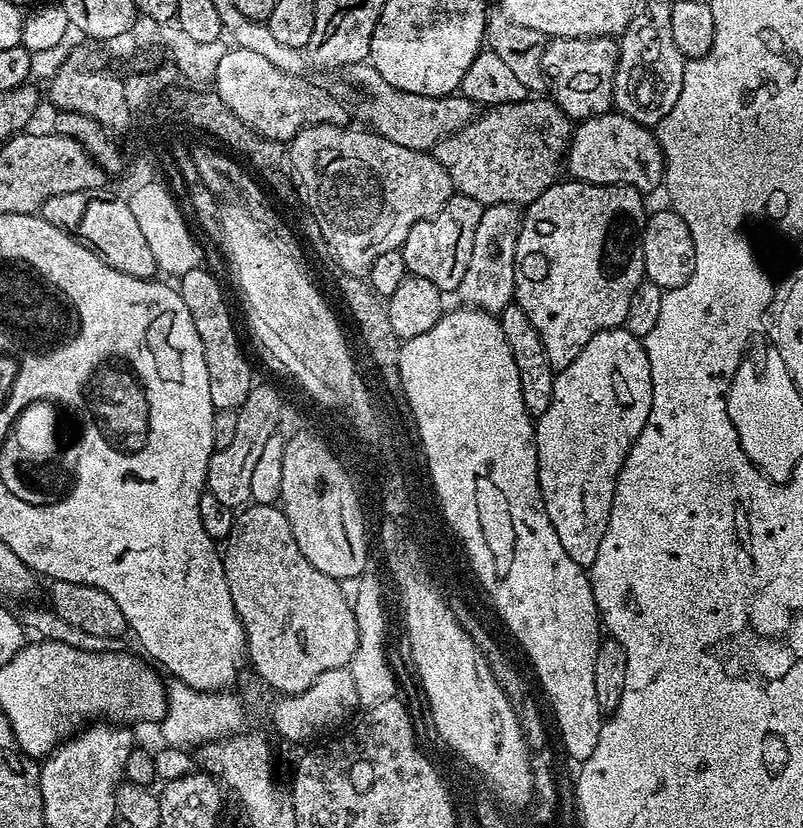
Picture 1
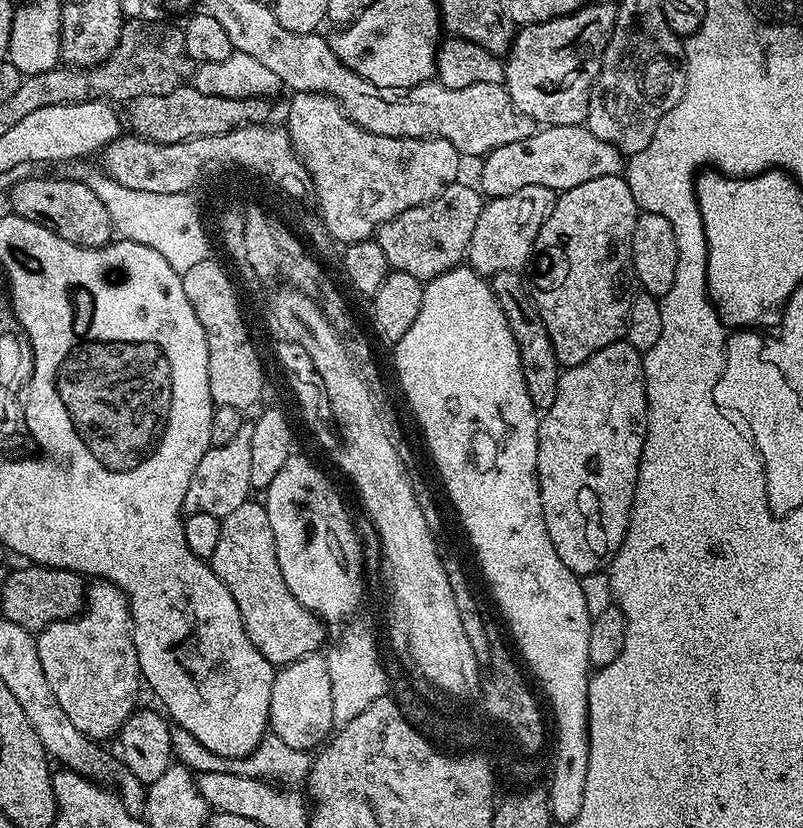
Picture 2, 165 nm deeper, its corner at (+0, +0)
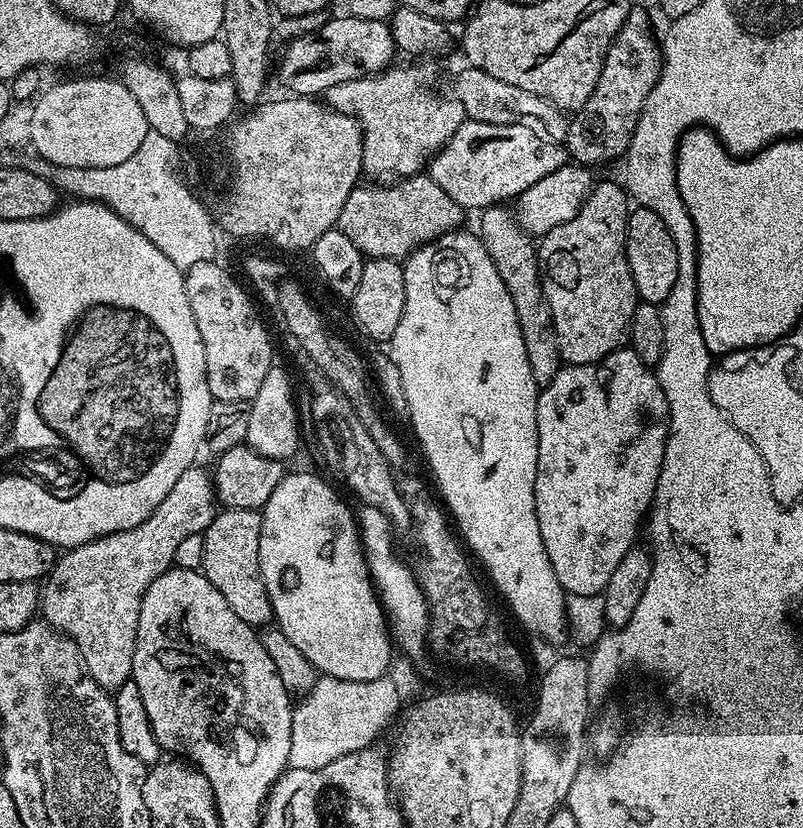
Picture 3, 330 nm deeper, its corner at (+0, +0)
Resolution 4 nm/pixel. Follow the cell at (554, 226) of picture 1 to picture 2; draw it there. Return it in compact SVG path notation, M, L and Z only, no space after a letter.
M623 175L603 176L590 178L590 182L582 182L582 186L559 193L542 222L542 230L538 230L530 261L530 291L550 334L550 342L561 369L578 366L586 362L590 354L610 346L616 340L625 339L628 311L634 295L632 235L637 215L634 194L630 194L627 179Z

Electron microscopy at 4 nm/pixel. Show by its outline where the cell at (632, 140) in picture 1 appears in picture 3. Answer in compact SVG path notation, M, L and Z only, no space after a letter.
M465 119L464 124L458 126L458 130L454 130L454 136L444 143L436 151L435 156L428 161L426 174L434 182L438 182L438 186L442 186L442 190L446 190L446 194L450 194L450 198L454 198L454 202L458 202L460 208L483 210L515 201L516 197L521 196L526 190L530 190L530 186L534 186L534 182L546 178L546 174L554 174L554 170L569 163L569 160L570 157L563 143L549 140L531 123L491 124Z

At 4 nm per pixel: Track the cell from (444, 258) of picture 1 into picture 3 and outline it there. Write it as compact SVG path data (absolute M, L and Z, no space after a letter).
M417 174L415 176L396 178L391 182L361 183L350 194L350 198L346 198L346 206L342 206L342 214L338 221L338 227L342 230L342 234L346 234L346 238L350 238L350 242L354 242L354 246L358 246L358 250L365 258L390 258L391 260L403 261L415 248L421 248L424 244L437 240L439 236L446 235L447 232L457 231L463 225L460 223L463 222L464 216L466 216L465 209L460 208L458 202L454 202L454 198L450 198L450 194L446 194L446 190L442 190L442 186L438 186L438 182L434 182L427 174Z

